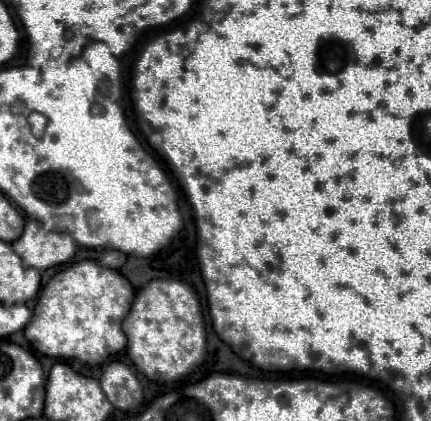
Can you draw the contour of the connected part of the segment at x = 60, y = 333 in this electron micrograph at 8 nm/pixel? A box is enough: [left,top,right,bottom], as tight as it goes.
[25,259,133,367]

